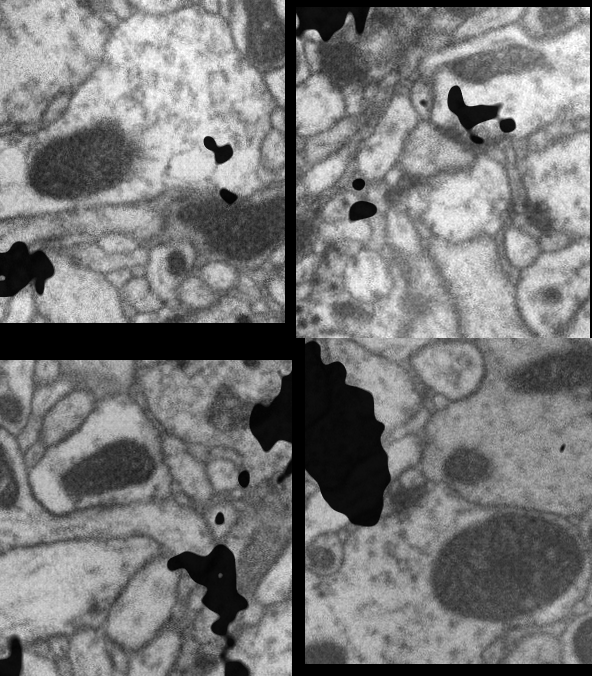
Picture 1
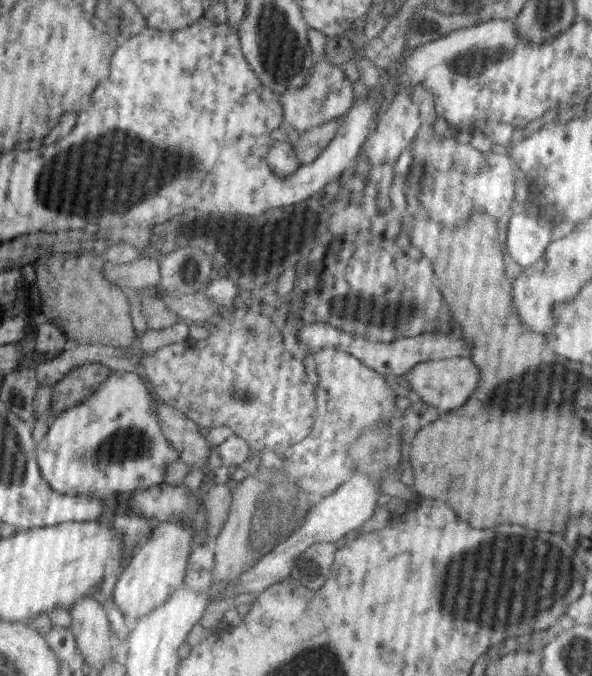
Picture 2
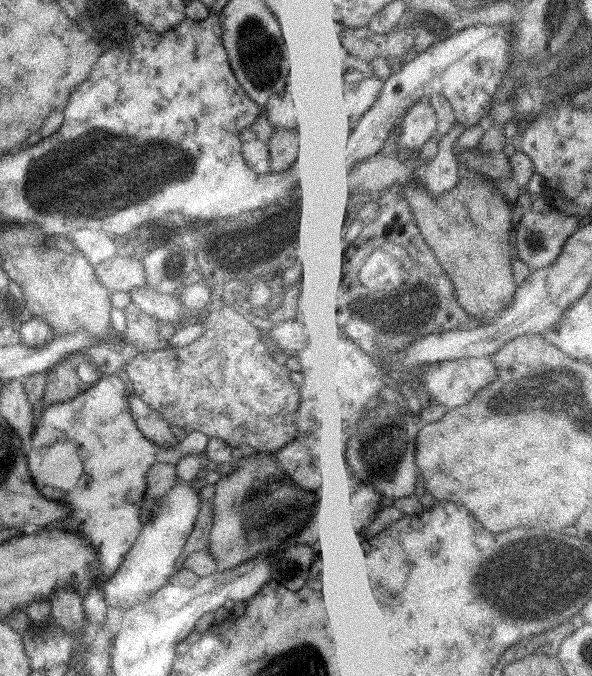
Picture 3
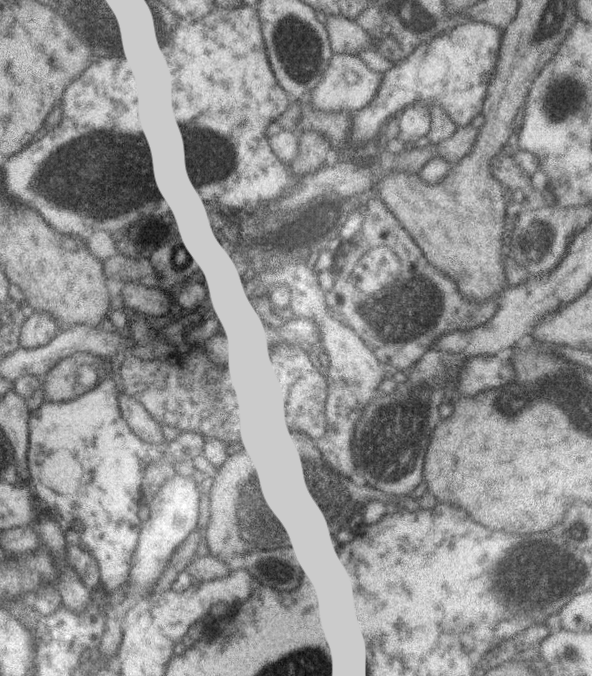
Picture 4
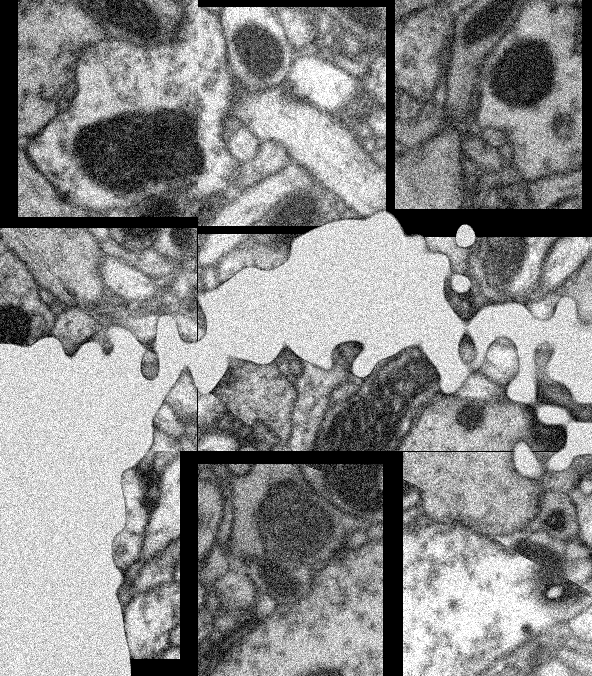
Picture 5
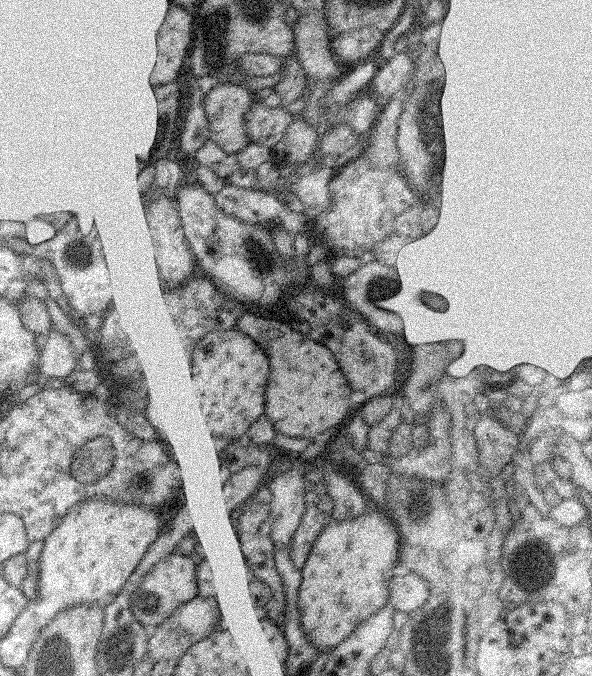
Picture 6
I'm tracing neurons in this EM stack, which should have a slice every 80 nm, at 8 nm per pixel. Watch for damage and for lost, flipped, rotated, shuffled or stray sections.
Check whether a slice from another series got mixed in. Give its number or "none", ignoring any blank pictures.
6

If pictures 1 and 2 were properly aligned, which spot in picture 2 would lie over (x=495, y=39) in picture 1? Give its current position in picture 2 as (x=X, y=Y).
(x=497, y=32)

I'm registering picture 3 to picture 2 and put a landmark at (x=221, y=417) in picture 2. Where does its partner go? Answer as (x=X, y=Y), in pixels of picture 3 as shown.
(x=201, y=420)

